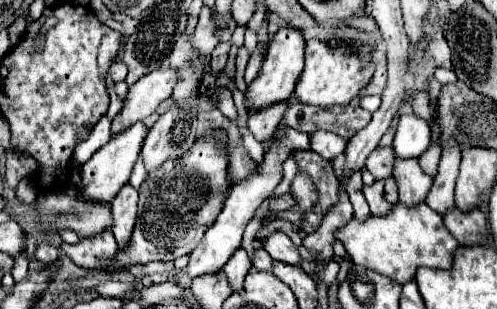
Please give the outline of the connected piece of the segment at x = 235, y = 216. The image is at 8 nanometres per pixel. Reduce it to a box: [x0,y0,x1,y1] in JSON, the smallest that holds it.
[188,124,310,278]

